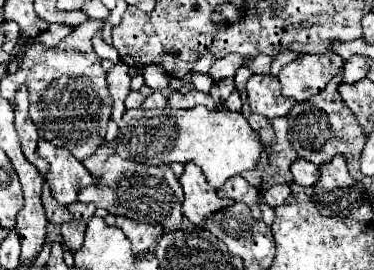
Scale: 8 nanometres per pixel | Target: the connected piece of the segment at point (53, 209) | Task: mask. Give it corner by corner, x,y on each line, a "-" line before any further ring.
43,185
43,193
41,193
41,201
43,201
43,207
45,207
45,211
47,211
47,219
51,221
51,223
65,223
65,221
71,221
71,213
67,211
67,207
63,207
63,205
59,205
55,199
53,199
53,195
51,195
51,191
47,189
47,185

